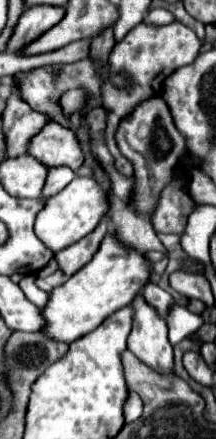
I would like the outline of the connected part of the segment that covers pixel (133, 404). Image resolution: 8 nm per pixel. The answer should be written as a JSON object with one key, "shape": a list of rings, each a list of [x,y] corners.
{"shape":[[[129,392],[129,398],[127,398],[127,404],[125,404],[125,422],[133,422],[141,416],[141,410],[143,410],[143,404],[141,404],[141,398],[137,392]]]}

